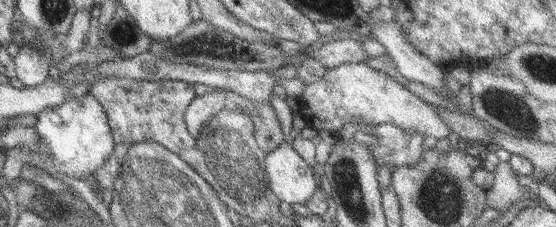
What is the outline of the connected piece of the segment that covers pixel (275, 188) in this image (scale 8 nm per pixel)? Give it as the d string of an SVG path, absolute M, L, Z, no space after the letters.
M282 141L274 150L263 157L263 171L268 190L282 202L305 204L319 188L318 177L313 168L296 154L293 146Z

